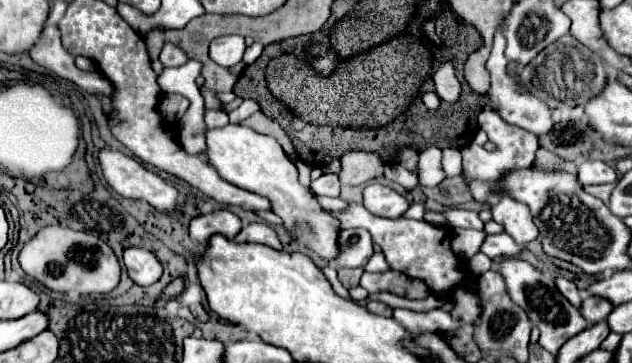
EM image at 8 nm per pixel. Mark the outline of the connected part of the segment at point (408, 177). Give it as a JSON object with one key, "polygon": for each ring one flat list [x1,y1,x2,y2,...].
{"polygon":[[390,165,390,167,386,167,384,175,386,175,386,179,396,181,396,183,400,183,406,189,414,189,418,185,418,177,412,171,404,169,402,165]]}

